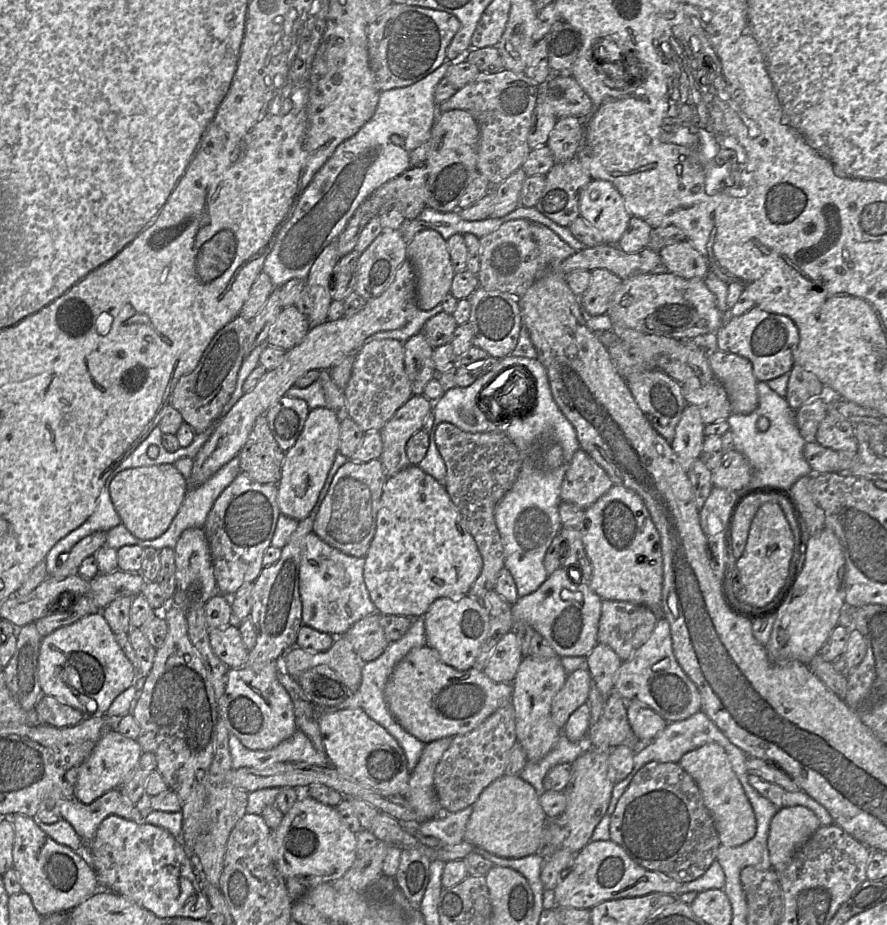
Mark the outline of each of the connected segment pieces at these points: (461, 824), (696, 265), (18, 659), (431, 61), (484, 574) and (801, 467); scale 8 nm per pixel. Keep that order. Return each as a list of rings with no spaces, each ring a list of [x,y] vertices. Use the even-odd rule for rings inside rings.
[[[472,806],[454,813],[443,813],[421,823],[418,832],[423,836],[437,838],[441,845],[454,846],[464,840],[467,821],[472,813]]]
[[[687,240],[663,247],[658,254],[667,270],[685,279],[704,279],[709,272],[707,259]]]
[[[29,623],[16,632],[16,650],[4,667],[5,683],[25,710],[32,710],[41,696],[38,677],[38,657],[42,635],[35,623]]]
[[[392,3],[367,30],[369,65],[377,88],[406,87],[432,73],[447,60],[447,48],[459,29],[460,21],[448,12]]]
[[[443,422],[436,430],[435,439],[447,470],[444,486],[483,559],[481,573],[468,593],[482,601],[495,588],[505,565],[504,547],[495,521],[495,508],[516,481],[525,454],[501,431],[469,433]]]
[[[757,381],[757,391],[758,406],[754,411],[745,415],[732,413],[727,419],[734,437],[734,449],[741,452],[752,467],[751,482],[742,490],[749,492],[761,489],[775,489],[791,493],[790,489],[798,479],[816,474],[804,458],[803,448],[807,442],[801,436],[797,426],[796,411],[790,407],[787,399],[774,392],[765,381]],[[759,417],[766,417],[769,420],[769,428],[766,431],[760,431],[757,428],[756,423]]]

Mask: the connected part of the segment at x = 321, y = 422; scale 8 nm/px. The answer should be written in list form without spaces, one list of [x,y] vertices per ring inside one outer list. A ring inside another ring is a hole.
[[[329,408],[310,409],[296,443],[285,452],[277,502],[280,513],[298,521],[309,516],[316,505],[328,473],[339,452],[340,421]]]

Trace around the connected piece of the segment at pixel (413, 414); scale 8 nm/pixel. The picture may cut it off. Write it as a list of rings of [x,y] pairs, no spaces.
[[[424,394],[412,395],[380,430],[383,450],[379,460],[384,465],[388,477],[411,465],[406,444],[409,438],[422,429],[433,403]]]

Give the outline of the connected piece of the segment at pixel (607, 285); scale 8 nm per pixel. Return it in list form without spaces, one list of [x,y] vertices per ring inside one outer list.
[[[607,269],[592,270],[590,285],[579,297],[583,311],[591,316],[607,314],[611,300],[621,283],[622,279]]]

